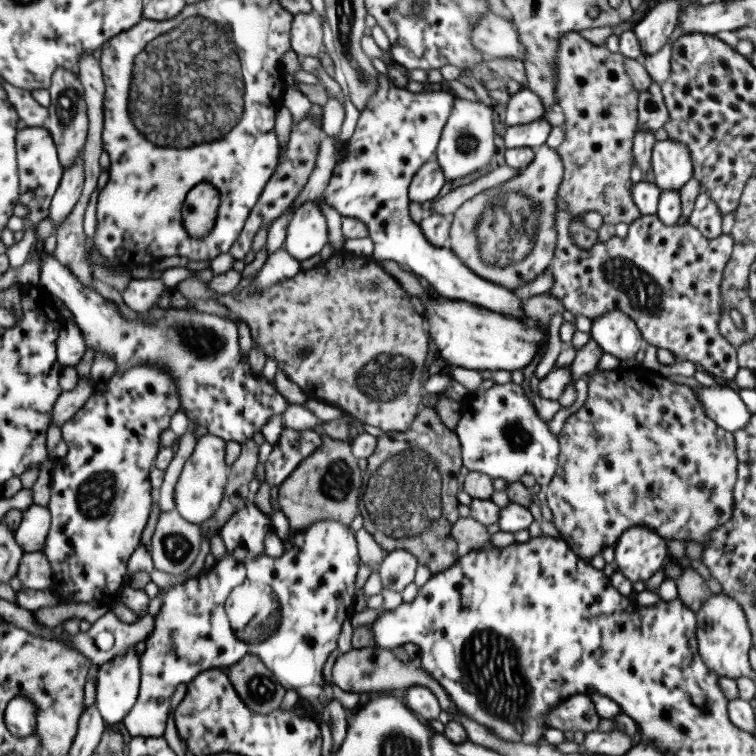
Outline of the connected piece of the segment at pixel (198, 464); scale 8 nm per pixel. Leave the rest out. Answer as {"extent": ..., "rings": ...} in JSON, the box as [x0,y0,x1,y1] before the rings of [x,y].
{"extent":[174,433,229,524],"rings":[[[206,433],[198,437],[193,453],[184,463],[174,489],[175,509],[192,524],[202,524],[219,507],[228,482],[229,468],[225,461],[226,441],[219,436]]]}

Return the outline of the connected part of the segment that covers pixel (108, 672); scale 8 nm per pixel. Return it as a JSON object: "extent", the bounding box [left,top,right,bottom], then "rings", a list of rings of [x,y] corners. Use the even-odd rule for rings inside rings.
{"extent":[96,647,141,726],"rings":[[[134,647],[99,665],[96,706],[110,726],[118,726],[136,703],[141,683],[140,655]]]}

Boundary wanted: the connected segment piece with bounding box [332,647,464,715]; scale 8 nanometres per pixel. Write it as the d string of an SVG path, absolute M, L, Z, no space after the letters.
M353 648L346 653L338 655L332 666L332 683L348 693L369 693L371 691L393 691L398 689L405 689L418 684L418 686L424 686L432 694L436 696L436 699L441 706L441 709L451 714L461 714L459 708L455 705L448 692L440 686L438 680L436 680L425 668L420 667L420 662L410 660L406 663L396 658L393 653L393 649L384 648Z

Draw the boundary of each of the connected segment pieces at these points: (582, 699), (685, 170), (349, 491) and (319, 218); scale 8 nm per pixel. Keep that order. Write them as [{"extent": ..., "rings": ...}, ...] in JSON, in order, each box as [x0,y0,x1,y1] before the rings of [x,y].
[{"extent":[545,694,601,734],"rings":[[[576,694],[566,701],[560,702],[556,707],[547,712],[545,721],[547,726],[558,728],[558,730],[579,730],[586,734],[590,731],[598,730],[598,722],[601,716],[597,713],[596,707],[590,696]]]},{"extent":[651,141,693,190],"rings":[[[656,141],[651,153],[653,183],[662,190],[680,190],[693,177],[693,164],[688,148],[681,143]]]},{"extent":[278,435,363,530],"rings":[[[322,435],[322,444],[310,456],[307,456],[294,472],[278,486],[278,503],[286,518],[289,520],[291,530],[305,530],[317,520],[335,520],[349,526],[356,518],[359,510],[363,471],[358,465],[358,459],[351,451],[349,441],[334,440],[328,435]]]},{"extent":[283,202,329,262],"rings":[[[305,202],[290,216],[283,247],[300,262],[319,254],[324,244],[329,244],[328,226],[320,204]]]}]

